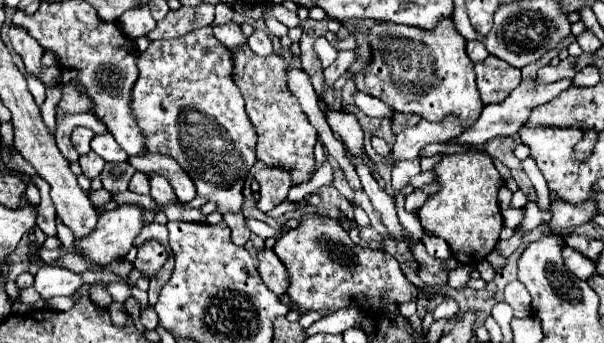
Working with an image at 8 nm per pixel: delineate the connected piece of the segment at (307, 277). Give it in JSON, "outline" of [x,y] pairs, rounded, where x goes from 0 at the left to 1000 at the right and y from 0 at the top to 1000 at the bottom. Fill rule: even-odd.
{"outline":[[[505,624],[488,671],[478,671],[455,706],[452,735],[475,776],[482,810],[475,857],[495,904],[541,904],[551,915],[591,892],[604,921],[631,933],[644,886],[664,892],[687,869],[720,869],[720,857],[704,857],[700,840],[690,840],[667,799],[654,746],[637,729],[614,729],[584,711],[575,671],[545,630]]]}

